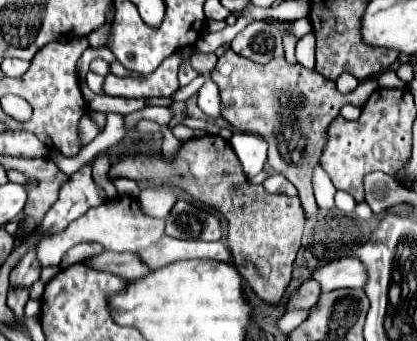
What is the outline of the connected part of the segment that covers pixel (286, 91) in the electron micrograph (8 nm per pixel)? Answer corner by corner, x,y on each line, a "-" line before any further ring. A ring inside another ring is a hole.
227,49
219,59
215,69
211,71
211,79
217,83
221,99
223,99
223,117
237,129
261,135
269,143
269,165
277,173
273,173
263,185
269,193
283,193
283,195
297,195
303,205
303,211
307,217
315,217
319,213
319,207
313,197
311,187
311,171
313,165
319,161
321,151
325,147
325,135
327,125
339,115
339,109
343,105
351,104
362,108
369,99
369,95
378,89
375,79
361,81
359,87
347,95
339,93
335,87
335,81
325,79
317,71
309,71
303,65
289,65
283,57
273,59
267,65
257,65
231,49
-
281,95
289,97
303,97
303,105
297,105
297,109
291,115
291,107
281,103

